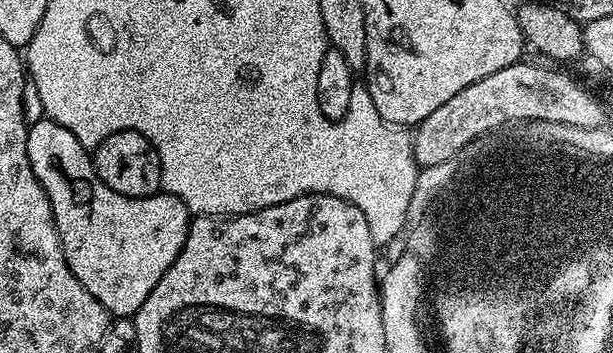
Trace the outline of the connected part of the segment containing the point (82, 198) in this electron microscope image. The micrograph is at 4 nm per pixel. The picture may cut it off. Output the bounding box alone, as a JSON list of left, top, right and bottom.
[26,116,190,319]

